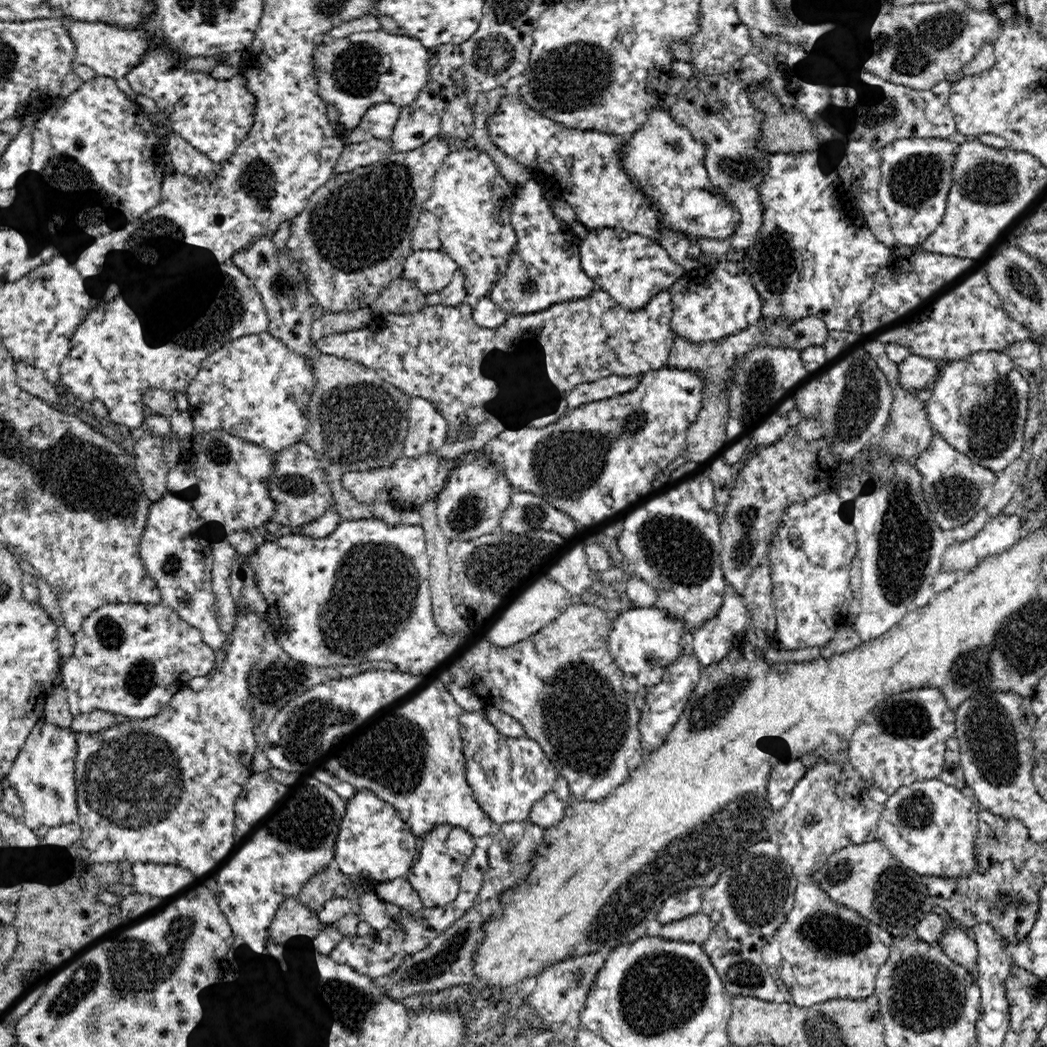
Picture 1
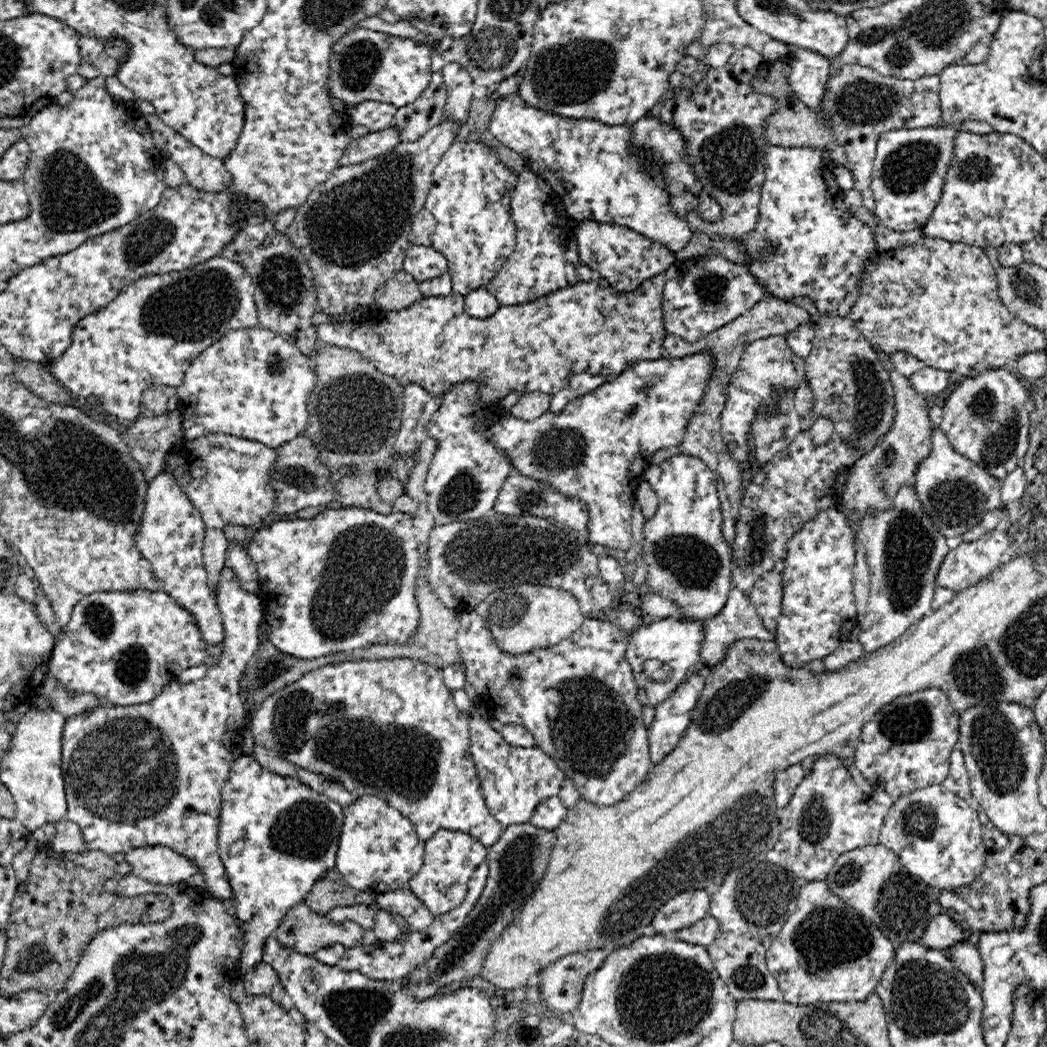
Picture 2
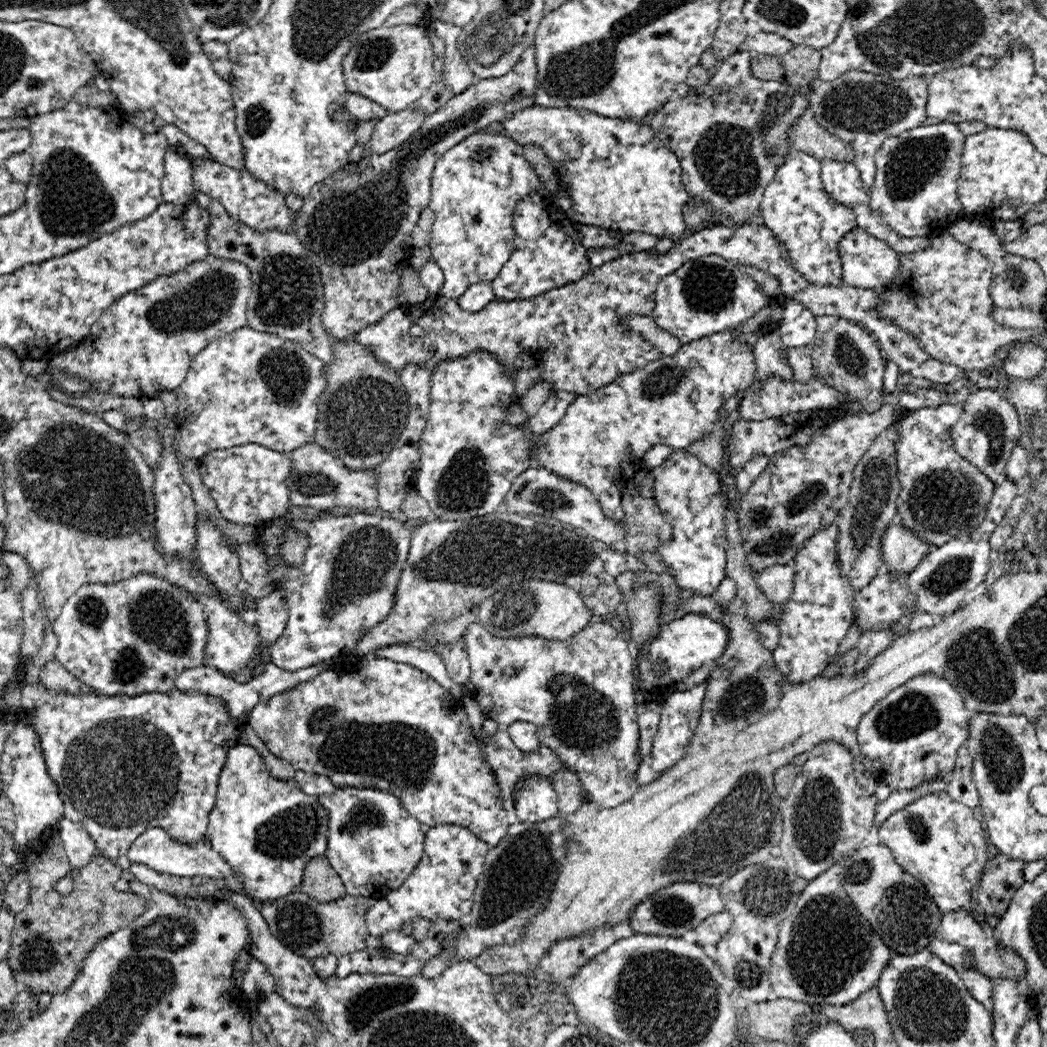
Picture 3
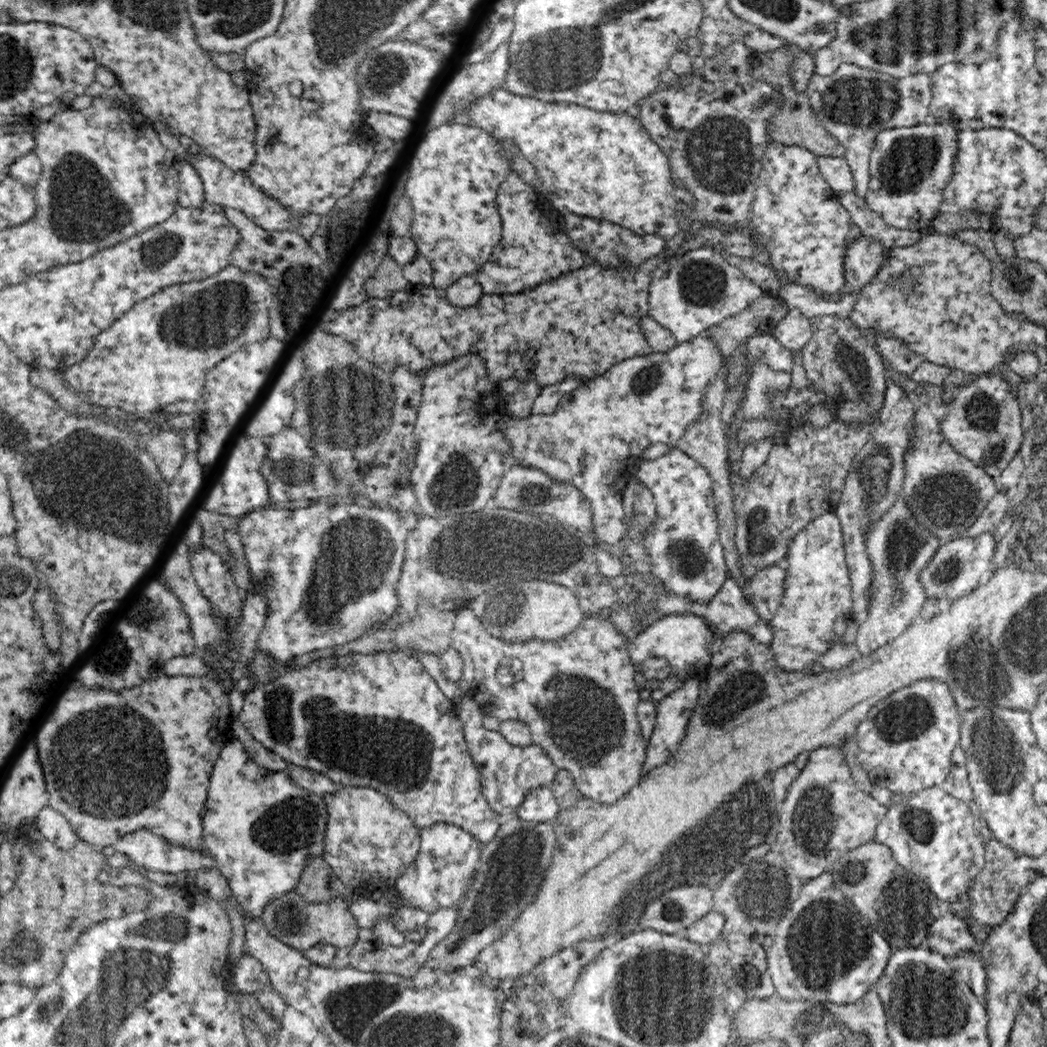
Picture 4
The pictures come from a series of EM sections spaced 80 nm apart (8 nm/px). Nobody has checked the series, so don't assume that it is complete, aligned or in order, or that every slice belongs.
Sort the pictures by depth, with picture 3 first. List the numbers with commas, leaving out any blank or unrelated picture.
3, 4, 2, 1

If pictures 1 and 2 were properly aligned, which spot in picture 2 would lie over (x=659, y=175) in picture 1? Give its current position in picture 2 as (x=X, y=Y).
(x=653, y=167)

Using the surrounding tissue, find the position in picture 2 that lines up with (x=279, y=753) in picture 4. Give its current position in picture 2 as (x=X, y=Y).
(x=289, y=759)

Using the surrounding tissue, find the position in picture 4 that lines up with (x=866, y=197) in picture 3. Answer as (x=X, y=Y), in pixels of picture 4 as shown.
(x=861, y=194)

